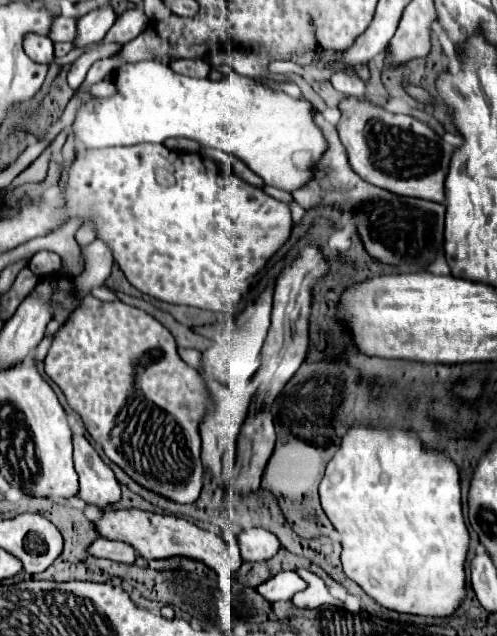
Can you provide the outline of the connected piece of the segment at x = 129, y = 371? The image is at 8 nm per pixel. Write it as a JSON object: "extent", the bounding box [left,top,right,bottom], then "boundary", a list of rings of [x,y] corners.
{"extent":[45,294,207,504],"boundary":[[[89,294],[89,296],[85,296],[81,300],[81,304],[73,312],[71,320],[59,328],[59,332],[57,332],[57,336],[55,336],[55,340],[53,340],[51,348],[49,348],[49,354],[45,358],[45,372],[65,392],[69,406],[83,418],[85,428],[89,430],[93,440],[101,444],[105,456],[111,462],[119,464],[123,468],[123,472],[127,472],[135,482],[139,482],[141,486],[145,486],[145,488],[149,488],[149,490],[153,490],[153,492],[157,492],[161,496],[167,496],[171,500],[175,500],[175,502],[181,502],[181,504],[189,504],[189,502],[195,502],[199,498],[205,470],[203,470],[203,464],[201,464],[201,458],[199,458],[201,436],[199,436],[197,428],[199,428],[199,422],[201,422],[201,418],[205,416],[205,410],[207,410],[207,390],[205,390],[205,384],[203,384],[201,376],[179,358],[175,340],[173,340],[171,332],[163,324],[159,324],[153,316],[145,314],[139,308],[127,306],[127,304],[119,302],[119,300],[115,300],[115,302],[101,302],[101,300],[97,300],[97,298],[93,298]]]}

